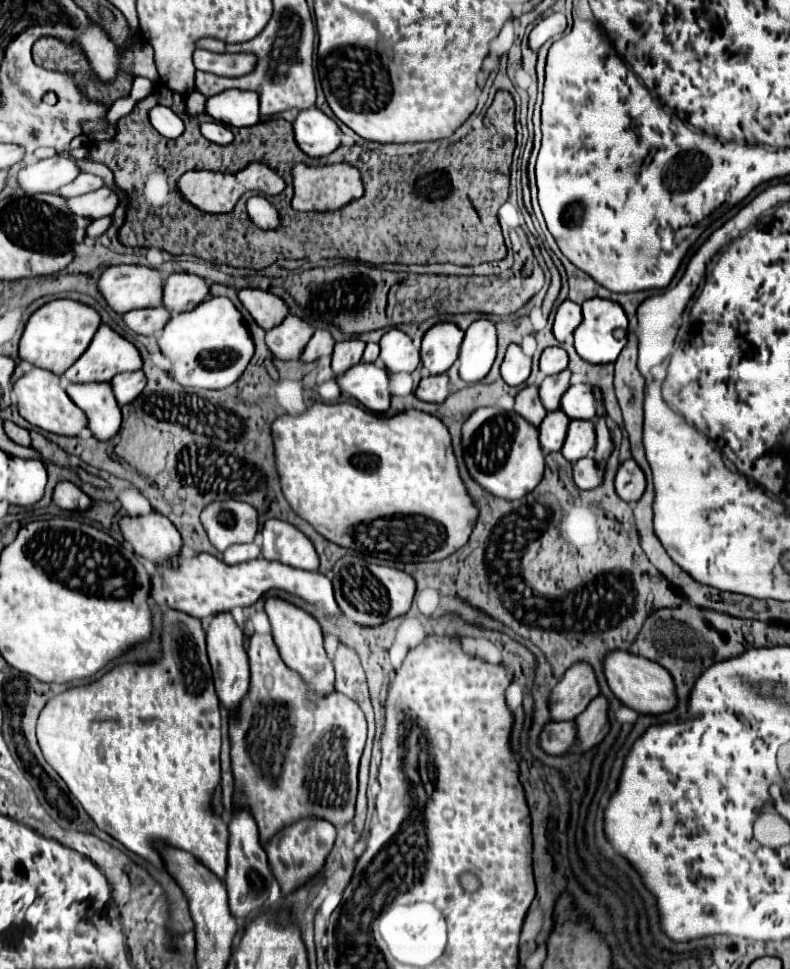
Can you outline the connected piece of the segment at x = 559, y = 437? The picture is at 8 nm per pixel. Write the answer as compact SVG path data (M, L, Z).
M549 412L539 426L539 442L545 452L559 452L565 442L569 418L565 412Z

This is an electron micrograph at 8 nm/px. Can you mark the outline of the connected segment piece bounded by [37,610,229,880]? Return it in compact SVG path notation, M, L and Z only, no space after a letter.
M165 610L163 658L149 666L119 664L97 682L71 688L51 698L39 714L37 738L45 760L63 778L99 830L159 870L165 870L163 854L157 848L163 844L189 852L223 880L227 868L228 825L211 810L215 788L221 784L221 714L199 618Z

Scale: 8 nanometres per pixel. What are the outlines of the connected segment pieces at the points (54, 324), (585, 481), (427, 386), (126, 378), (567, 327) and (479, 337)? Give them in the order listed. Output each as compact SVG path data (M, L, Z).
M51 300L31 314L19 340L19 358L61 376L89 346L101 326L99 314L75 300Z
M591 456L573 462L573 482L581 490L591 490L601 484L601 478L597 476L597 464Z
M439 374L439 376L429 376L419 382L419 388L415 390L415 396L425 402L443 402L449 396L449 376Z
M141 370L123 372L123 374L117 374L111 380L111 390L113 390L119 406L125 406L125 404L133 402L141 394L143 388L145 388L145 376L143 376Z
M565 300L559 310L557 310L557 316L555 316L555 324L553 324L553 334L559 342L565 342L569 336L573 336L575 328L579 326L581 322L581 306L571 302L571 300Z
M485 318L473 322L467 328L459 350L461 380L465 380L467 384L475 384L483 380L493 366L495 352L497 352L495 324Z

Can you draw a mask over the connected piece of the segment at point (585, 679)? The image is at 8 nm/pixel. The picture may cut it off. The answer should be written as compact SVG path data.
M573 664L549 694L549 718L555 722L575 720L599 694L593 670L587 664Z

